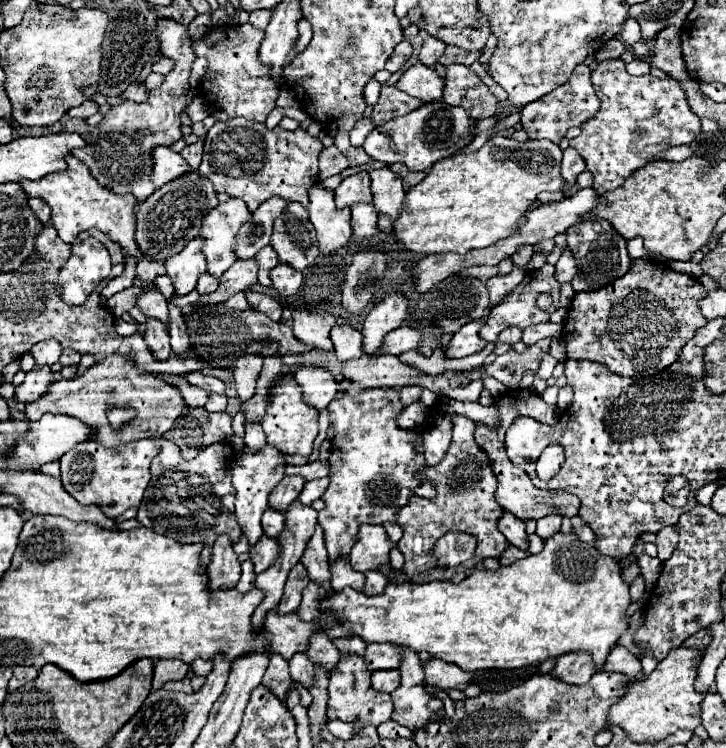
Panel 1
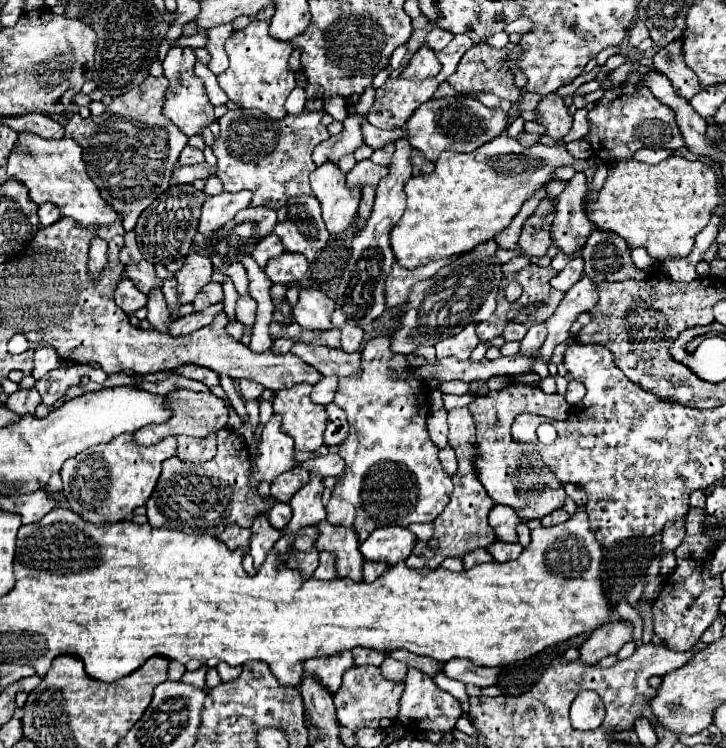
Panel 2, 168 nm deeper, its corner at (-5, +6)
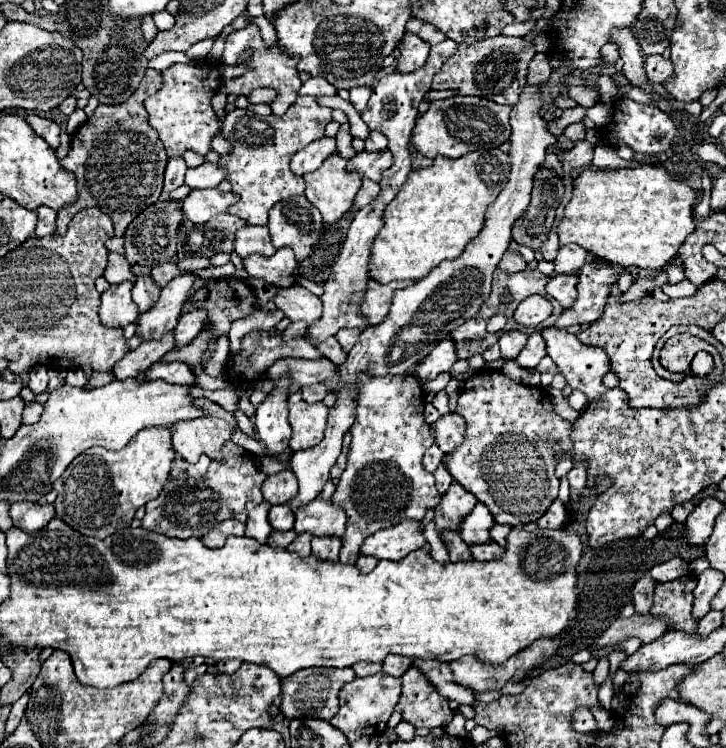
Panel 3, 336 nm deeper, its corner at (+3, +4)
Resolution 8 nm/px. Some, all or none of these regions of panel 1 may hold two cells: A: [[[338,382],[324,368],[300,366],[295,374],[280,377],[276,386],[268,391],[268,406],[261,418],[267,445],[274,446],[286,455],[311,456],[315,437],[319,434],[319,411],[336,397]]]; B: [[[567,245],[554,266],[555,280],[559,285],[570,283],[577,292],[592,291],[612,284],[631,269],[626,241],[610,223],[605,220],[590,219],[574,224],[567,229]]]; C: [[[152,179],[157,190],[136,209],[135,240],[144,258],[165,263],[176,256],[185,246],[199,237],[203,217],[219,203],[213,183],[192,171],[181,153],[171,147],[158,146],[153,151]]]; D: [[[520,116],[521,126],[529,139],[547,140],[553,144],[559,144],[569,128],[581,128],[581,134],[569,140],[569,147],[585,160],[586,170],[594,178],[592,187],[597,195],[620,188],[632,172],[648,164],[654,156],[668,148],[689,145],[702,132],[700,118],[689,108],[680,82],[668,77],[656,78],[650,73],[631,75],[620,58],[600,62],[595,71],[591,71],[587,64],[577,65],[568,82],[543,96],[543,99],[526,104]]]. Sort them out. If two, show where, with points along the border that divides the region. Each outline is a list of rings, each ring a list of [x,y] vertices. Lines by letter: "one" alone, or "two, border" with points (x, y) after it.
A: two, border (293, 376), (302, 390), (302, 398), (318, 411)
B: two, border (566, 247), (574, 257), (577, 269), (571, 282)
C: two, border (191, 171), (174, 179), (157, 188)
D: two, border (592, 71), (590, 80), (599, 105), (594, 114), (580, 127)

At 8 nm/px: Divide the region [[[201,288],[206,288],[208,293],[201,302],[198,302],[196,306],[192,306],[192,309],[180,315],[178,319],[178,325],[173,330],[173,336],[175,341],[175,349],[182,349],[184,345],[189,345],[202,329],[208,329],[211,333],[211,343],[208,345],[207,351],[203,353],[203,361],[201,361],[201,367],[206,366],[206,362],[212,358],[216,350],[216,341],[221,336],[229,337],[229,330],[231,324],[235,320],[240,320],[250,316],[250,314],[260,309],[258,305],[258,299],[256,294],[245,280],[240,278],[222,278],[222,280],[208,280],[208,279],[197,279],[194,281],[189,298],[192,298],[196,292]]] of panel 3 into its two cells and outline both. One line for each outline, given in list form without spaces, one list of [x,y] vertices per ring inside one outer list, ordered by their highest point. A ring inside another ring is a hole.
[[[222,278],[222,280],[208,280],[208,279],[197,279],[194,281],[191,292],[189,293],[189,298],[192,298],[196,292],[201,288],[206,288],[208,293],[206,297],[201,302],[198,302],[196,306],[192,306],[192,309],[203,309],[206,313],[206,319],[204,319],[203,329],[208,329],[211,333],[211,343],[208,345],[207,351],[203,353],[203,361],[201,361],[201,367],[206,366],[206,362],[212,358],[216,350],[216,341],[221,336],[229,337],[229,330],[231,324],[235,320],[240,320],[250,316],[250,314],[260,309],[258,305],[258,299],[256,299],[256,294],[245,280],[240,278]]]
[[[191,309],[180,315],[178,325],[173,330],[175,349],[182,349],[197,338],[204,326],[206,313],[203,309]]]

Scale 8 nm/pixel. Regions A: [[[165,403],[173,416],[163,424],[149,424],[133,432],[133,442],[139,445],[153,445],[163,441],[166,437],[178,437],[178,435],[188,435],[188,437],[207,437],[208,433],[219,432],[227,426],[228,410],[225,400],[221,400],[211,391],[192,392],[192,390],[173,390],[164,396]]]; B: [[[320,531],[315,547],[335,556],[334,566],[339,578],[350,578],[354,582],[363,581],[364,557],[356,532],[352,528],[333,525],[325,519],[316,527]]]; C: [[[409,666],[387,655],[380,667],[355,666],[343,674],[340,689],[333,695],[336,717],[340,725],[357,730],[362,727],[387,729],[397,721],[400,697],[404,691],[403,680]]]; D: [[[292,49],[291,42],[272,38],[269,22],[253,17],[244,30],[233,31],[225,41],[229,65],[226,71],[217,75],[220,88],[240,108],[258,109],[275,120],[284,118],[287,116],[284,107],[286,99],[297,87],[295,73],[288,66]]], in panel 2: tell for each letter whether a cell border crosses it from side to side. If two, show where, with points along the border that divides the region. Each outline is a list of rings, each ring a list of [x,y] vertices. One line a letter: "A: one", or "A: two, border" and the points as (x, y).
A: one
B: one
C: two, border (380, 667), (379, 670), (384, 677), (392, 681), (402, 682)
D: one

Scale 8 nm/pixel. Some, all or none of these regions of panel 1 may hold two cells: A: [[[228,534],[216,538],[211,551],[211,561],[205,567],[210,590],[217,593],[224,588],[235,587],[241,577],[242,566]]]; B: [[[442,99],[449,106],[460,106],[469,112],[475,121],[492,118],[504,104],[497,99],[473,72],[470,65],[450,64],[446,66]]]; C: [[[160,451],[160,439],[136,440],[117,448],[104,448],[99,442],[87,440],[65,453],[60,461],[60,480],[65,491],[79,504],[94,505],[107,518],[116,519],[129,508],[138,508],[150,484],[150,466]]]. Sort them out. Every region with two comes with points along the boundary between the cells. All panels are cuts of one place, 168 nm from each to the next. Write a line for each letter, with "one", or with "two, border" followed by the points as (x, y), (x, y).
A: one
B: one
C: one

